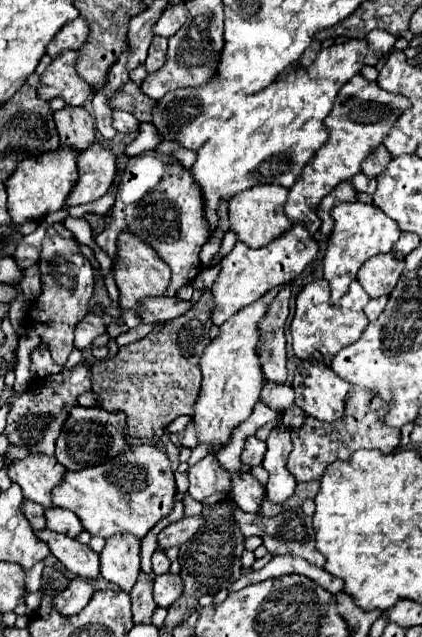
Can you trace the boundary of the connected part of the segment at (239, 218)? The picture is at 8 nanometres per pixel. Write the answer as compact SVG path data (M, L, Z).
M255 185L251 189L245 189L229 199L229 219L231 229L237 233L237 239L243 241L249 247L261 247L269 241L277 239L285 229L289 229L291 221L285 217L285 201L287 201L289 189L281 185Z

